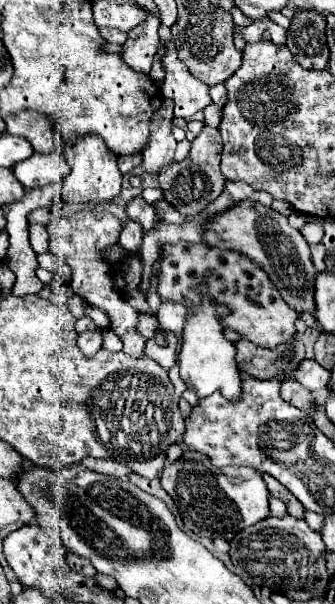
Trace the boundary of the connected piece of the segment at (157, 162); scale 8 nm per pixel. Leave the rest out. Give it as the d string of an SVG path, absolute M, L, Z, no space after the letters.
M164 100L162 108L156 112L156 122L152 122L152 142L148 142L148 150L142 154L142 168L146 174L158 174L162 168L176 162L176 140L170 130L172 120L172 102Z

